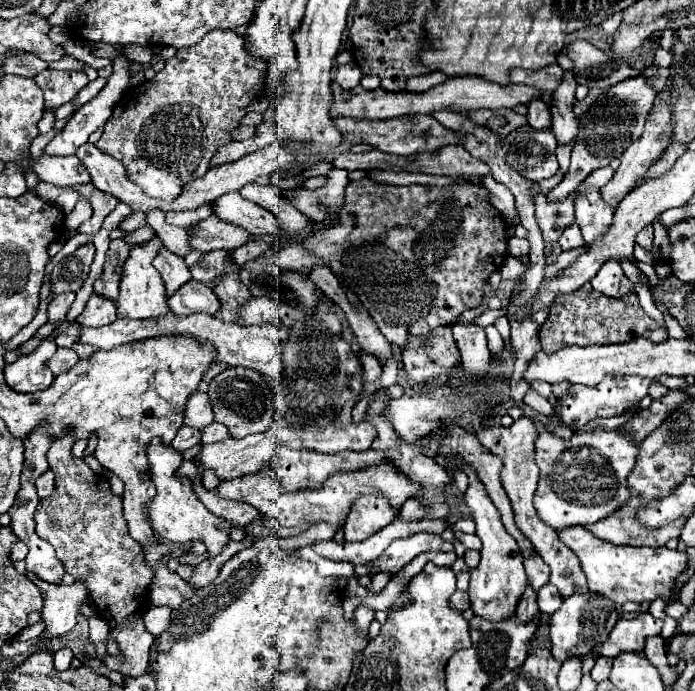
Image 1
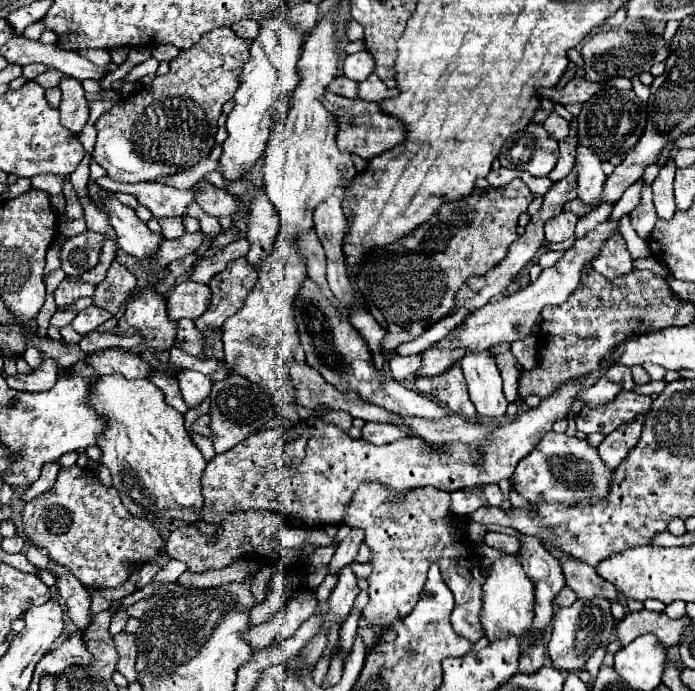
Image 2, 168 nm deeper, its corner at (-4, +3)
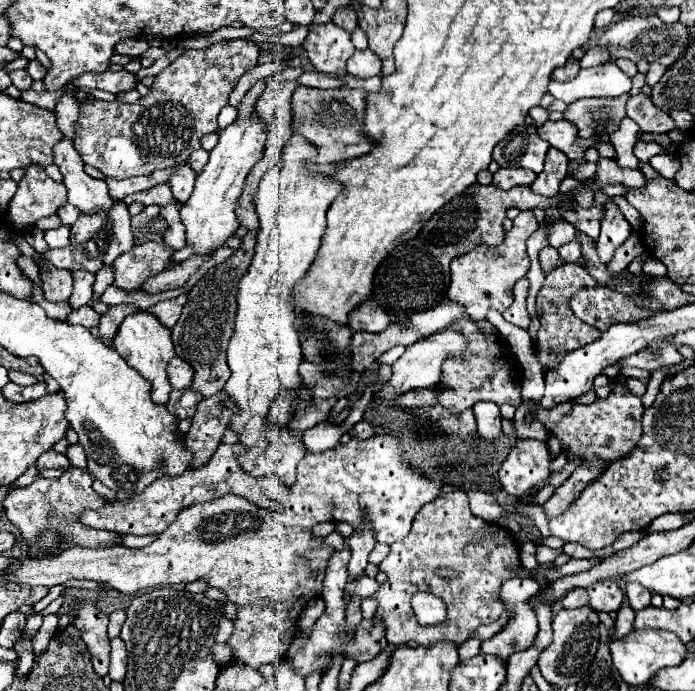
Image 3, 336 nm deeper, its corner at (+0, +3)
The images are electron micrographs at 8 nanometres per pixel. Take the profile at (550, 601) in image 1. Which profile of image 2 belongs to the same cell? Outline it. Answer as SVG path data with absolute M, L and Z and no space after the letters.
M566 586L566 588L556 596L556 606L560 606L560 608L562 608L562 606L572 606L572 604L576 602L576 598L578 598L576 592Z

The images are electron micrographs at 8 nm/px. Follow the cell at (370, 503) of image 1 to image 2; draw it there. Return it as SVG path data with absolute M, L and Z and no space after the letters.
M354 528L354 530L352 530L352 532L338 544L334 558L332 558L332 562L328 564L330 574L338 574L340 568L344 568L344 566L348 566L350 562L356 560L356 554L358 554L358 548L360 548L362 540L364 540L362 530Z

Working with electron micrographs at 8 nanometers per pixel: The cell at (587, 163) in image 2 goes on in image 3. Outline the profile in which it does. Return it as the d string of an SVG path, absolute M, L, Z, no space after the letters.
M548 120L544 126L538 128L538 136L568 156L570 162L568 176L574 176L574 172L586 164L584 160L586 148L578 144L578 130L568 120L558 120L558 122Z

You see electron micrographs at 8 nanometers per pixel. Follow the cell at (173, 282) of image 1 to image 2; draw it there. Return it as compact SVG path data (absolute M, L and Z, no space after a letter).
M106 192L102 196L102 204L108 210L108 218L112 228L118 234L118 248L126 254L132 254L134 258L148 258L156 252L162 234L154 234L148 230L148 226L134 214L132 208L124 206L116 194Z

